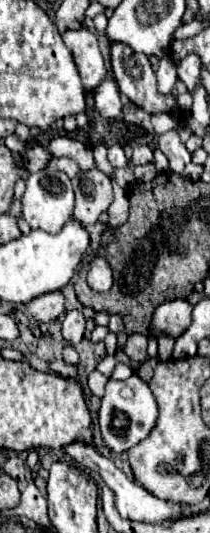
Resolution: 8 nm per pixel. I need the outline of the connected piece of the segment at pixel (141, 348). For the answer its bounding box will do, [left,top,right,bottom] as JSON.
[125,334,147,364]

